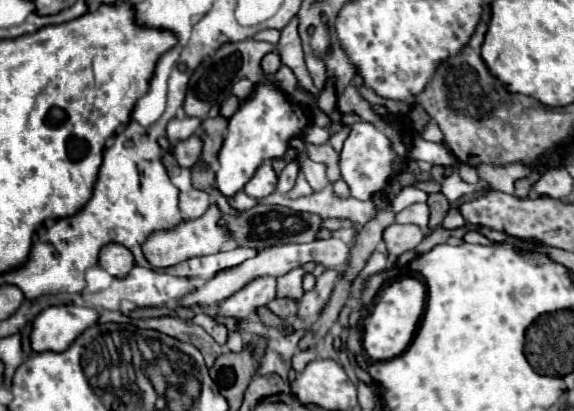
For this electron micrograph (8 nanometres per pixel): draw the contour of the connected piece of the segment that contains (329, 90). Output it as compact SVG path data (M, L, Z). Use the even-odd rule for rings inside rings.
M332 82L320 92L318 98L314 98L314 106L320 108L322 112L326 112L326 114L332 114L332 110L336 108L336 94L334 94Z

